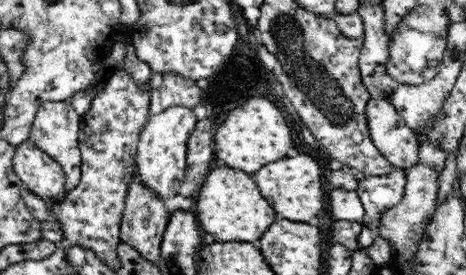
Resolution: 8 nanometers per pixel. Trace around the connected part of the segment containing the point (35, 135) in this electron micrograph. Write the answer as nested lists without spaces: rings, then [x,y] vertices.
[[[46,101],[36,113],[31,125],[31,134],[28,138],[42,151],[58,161],[66,175],[64,192],[56,198],[50,199],[52,203],[62,202],[65,196],[72,192],[81,183],[82,152],[80,146],[81,116],[73,109],[70,101]]]

